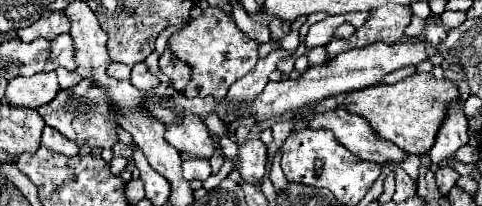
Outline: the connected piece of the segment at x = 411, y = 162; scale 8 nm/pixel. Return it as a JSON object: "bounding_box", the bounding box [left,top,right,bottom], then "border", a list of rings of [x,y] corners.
{"bounding_box":[401,154,420,182],"border":[[[408,154],[408,158],[401,163],[404,171],[416,182],[419,176],[420,158],[419,156]]]}

